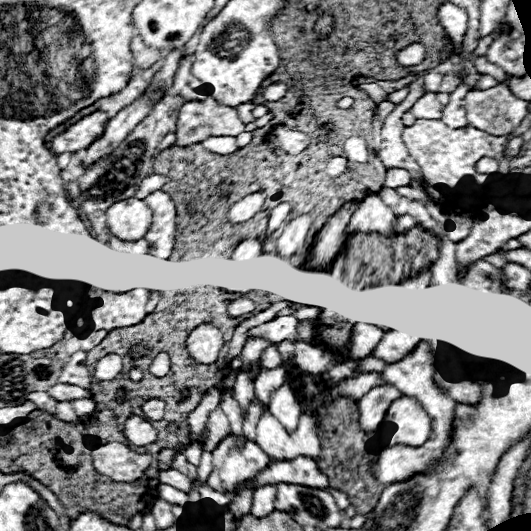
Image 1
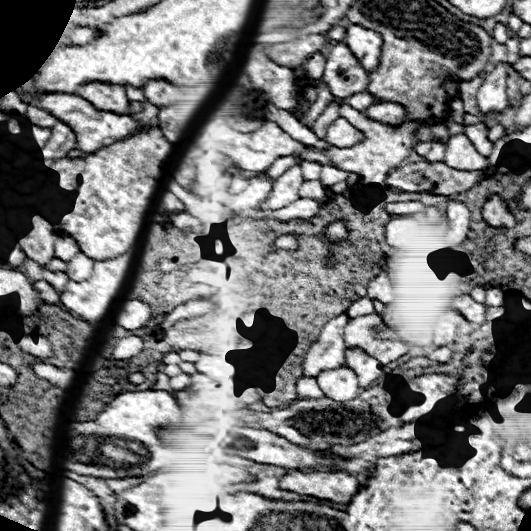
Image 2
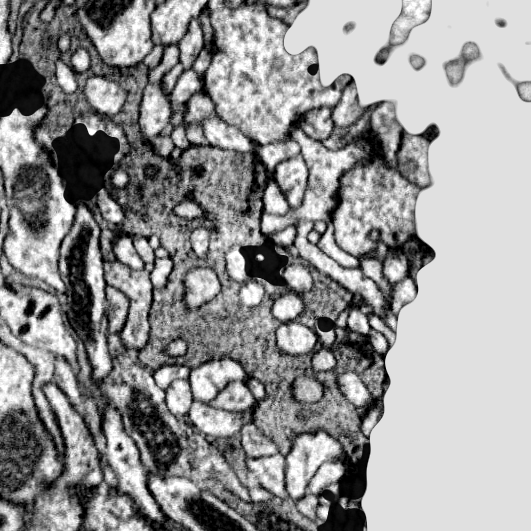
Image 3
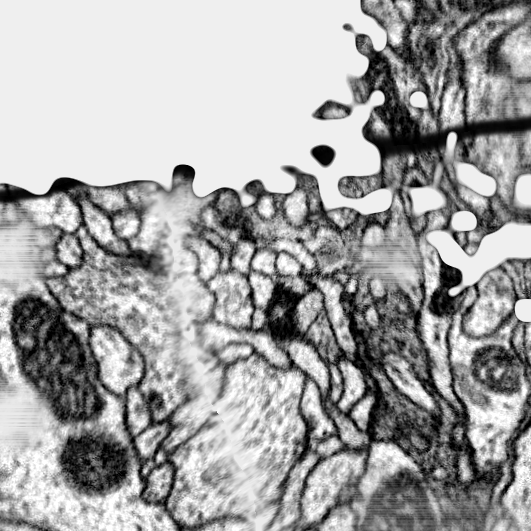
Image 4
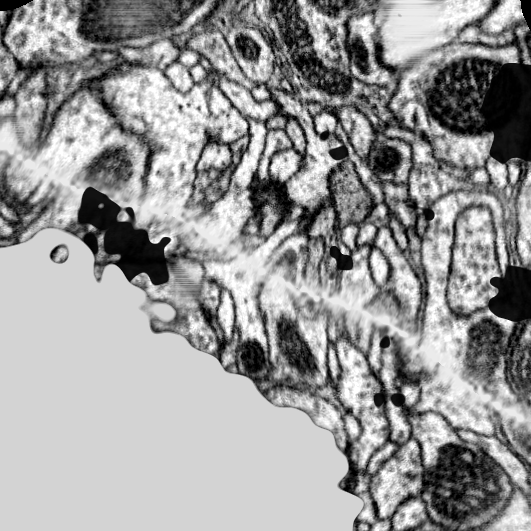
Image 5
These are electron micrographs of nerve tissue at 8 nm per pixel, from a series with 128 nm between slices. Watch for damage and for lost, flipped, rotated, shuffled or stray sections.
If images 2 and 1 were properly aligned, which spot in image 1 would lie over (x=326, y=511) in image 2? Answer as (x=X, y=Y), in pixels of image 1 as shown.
(x=44, y=113)

